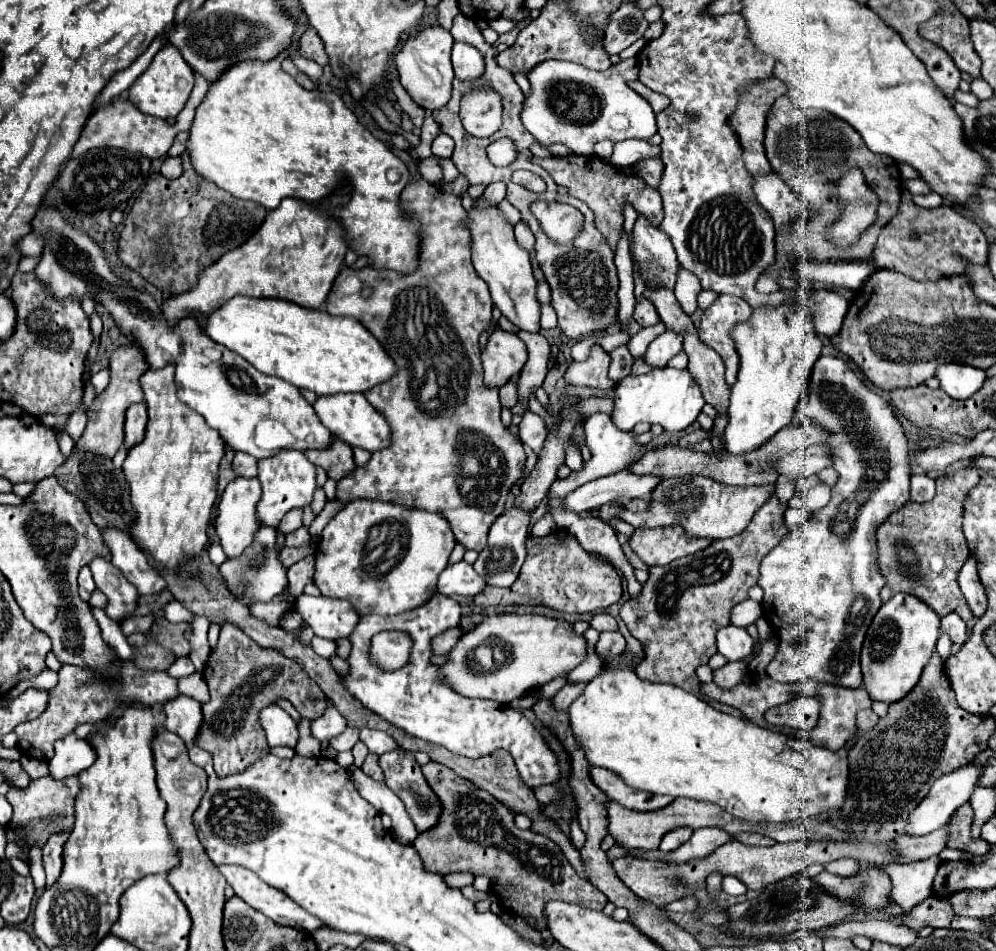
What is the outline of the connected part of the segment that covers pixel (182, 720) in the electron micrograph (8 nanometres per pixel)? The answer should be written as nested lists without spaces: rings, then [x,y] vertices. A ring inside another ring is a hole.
[[[180,695],[164,703],[164,715],[166,715],[164,727],[170,733],[176,733],[186,745],[190,745],[194,737],[198,735],[198,729],[202,723],[200,703],[190,697]]]

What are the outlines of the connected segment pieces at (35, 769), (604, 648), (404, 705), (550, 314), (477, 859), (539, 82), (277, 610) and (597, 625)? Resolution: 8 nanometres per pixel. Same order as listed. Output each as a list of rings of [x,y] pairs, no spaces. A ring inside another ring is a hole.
[[[22,755],[20,763],[23,769],[30,775],[32,780],[49,775],[48,764],[45,761],[32,759],[32,757]]]
[[[600,633],[600,639],[596,643],[596,653],[606,657],[606,659],[614,659],[618,655],[624,653],[626,649],[626,641],[622,637],[622,633]]]
[[[434,593],[426,605],[420,605],[414,611],[406,611],[394,617],[362,615],[360,623],[350,635],[352,641],[352,655],[348,659],[350,675],[342,677],[346,689],[358,701],[362,701],[362,705],[366,705],[370,711],[384,717],[392,725],[424,741],[444,745],[448,751],[456,755],[478,759],[490,755],[496,749],[508,751],[516,763],[522,783],[528,789],[556,783],[560,779],[558,757],[526,715],[512,709],[510,705],[502,705],[490,699],[462,697],[454,693],[448,685],[438,681],[438,667],[430,663],[432,657],[430,641],[434,635],[442,633],[448,627],[456,627],[458,623],[460,623],[460,605],[442,593]],[[388,627],[400,629],[404,633],[414,633],[416,643],[414,649],[410,651],[408,663],[396,671],[382,671],[378,669],[378,665],[370,661],[372,635],[386,631]]]
[[[540,305],[542,309],[542,327],[544,329],[554,329],[556,327],[556,313],[550,305]]]
[[[430,761],[422,767],[428,785],[442,799],[442,817],[436,829],[420,833],[412,843],[420,853],[426,869],[434,873],[470,871],[492,879],[492,893],[498,897],[508,913],[520,917],[534,917],[538,927],[544,929],[546,921],[542,909],[546,901],[560,899],[566,903],[584,905],[602,911],[608,903],[604,893],[598,893],[590,881],[584,881],[564,857],[562,849],[546,835],[522,831],[514,825],[512,813],[492,795],[480,791],[474,783],[458,777],[452,769]]]
[[[626,59],[606,71],[592,71],[570,61],[542,61],[530,71],[530,93],[522,105],[522,125],[540,141],[542,147],[562,143],[578,155],[592,155],[594,145],[602,139],[650,139],[656,131],[656,115],[646,99],[628,87],[630,77],[638,75],[638,61]],[[586,93],[586,107],[592,113],[584,125],[568,117],[568,107]]]
[[[284,591],[278,599],[274,599],[274,601],[270,601],[270,603],[252,605],[252,607],[250,607],[250,613],[252,613],[254,617],[258,617],[258,619],[266,619],[266,623],[270,623],[270,625],[278,625],[278,617],[280,617],[286,609],[292,607],[292,603],[282,603],[282,597],[284,597],[286,593],[288,593],[288,591]]]
[[[598,613],[592,617],[592,623],[590,627],[594,627],[596,631],[618,631],[618,625],[616,625],[616,619],[608,613]]]

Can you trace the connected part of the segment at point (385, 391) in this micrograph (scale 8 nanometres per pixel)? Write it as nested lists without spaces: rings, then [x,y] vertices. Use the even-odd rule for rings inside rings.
[[[424,179],[410,181],[402,195],[410,195],[412,201],[404,199],[402,207],[412,211],[414,219],[418,219],[422,225],[424,241],[420,251],[420,267],[410,275],[376,271],[372,267],[364,267],[360,271],[342,269],[336,281],[356,275],[364,283],[360,297],[366,301],[328,301],[326,305],[326,311],[332,315],[352,315],[362,321],[370,333],[382,339],[384,349],[398,367],[398,373],[392,377],[392,381],[376,385],[364,393],[366,399],[388,419],[392,427],[392,447],[372,453],[372,459],[364,467],[356,467],[348,477],[344,477],[338,483],[336,499],[344,503],[354,499],[372,499],[436,509],[448,519],[456,541],[466,549],[480,553],[486,547],[492,523],[504,513],[506,495],[514,481],[522,477],[526,461],[522,443],[516,441],[510,429],[506,429],[500,421],[502,407],[498,401],[498,389],[490,391],[484,387],[480,351],[476,355],[476,339],[490,325],[494,303],[490,299],[488,285],[472,267],[470,235],[466,229],[468,215],[460,197],[444,193]],[[488,441],[494,441],[494,469],[486,463]]]

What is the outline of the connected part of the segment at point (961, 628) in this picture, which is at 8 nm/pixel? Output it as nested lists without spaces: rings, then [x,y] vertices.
[[[950,613],[950,615],[942,617],[940,631],[950,635],[952,643],[956,643],[956,645],[962,645],[966,641],[966,637],[968,637],[968,627],[966,627],[966,623],[956,613]]]

